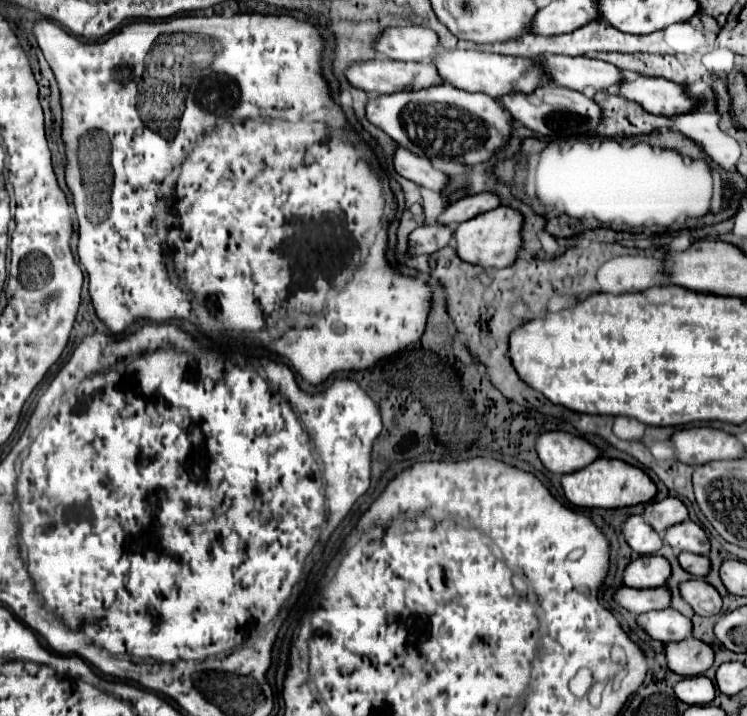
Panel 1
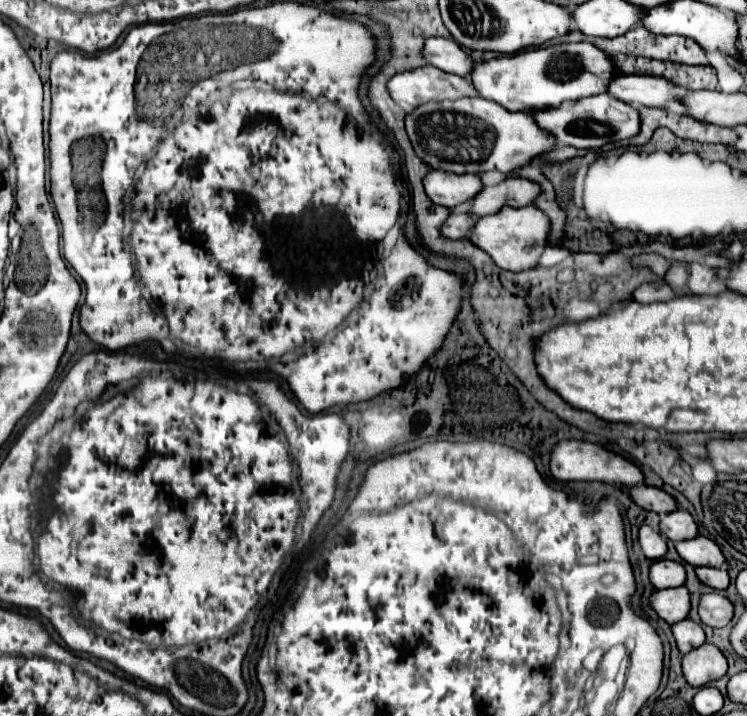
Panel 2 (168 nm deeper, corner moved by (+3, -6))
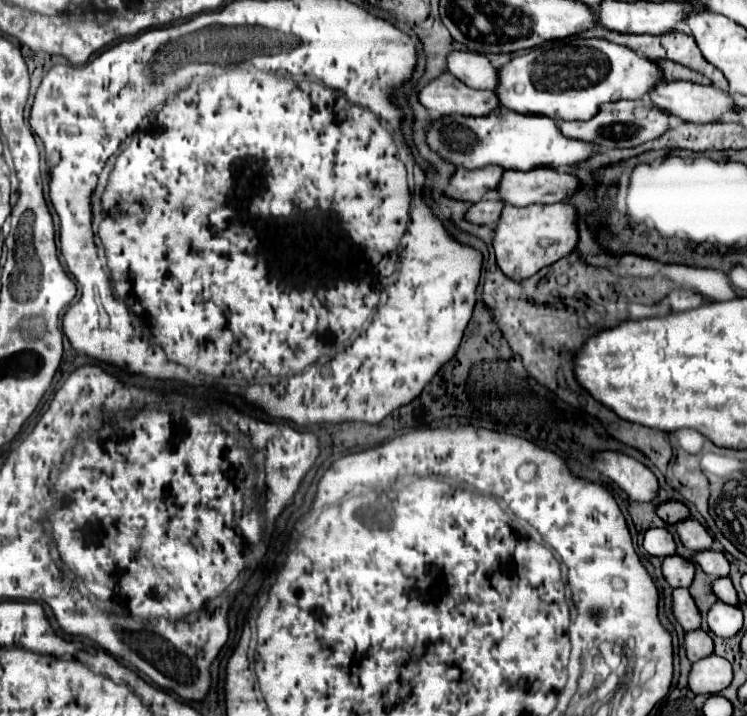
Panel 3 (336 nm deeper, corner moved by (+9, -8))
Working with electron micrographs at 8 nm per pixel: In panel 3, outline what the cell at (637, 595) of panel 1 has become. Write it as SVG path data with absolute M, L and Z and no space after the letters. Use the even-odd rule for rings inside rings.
M686 588L674 590L674 614L686 632L700 628L702 616L700 616L700 612L698 612L698 608Z

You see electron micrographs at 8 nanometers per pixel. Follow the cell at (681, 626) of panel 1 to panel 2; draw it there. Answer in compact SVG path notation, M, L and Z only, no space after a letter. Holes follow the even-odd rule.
M688 618L672 624L670 628L672 628L672 634L676 638L680 654L686 654L686 652L690 652L706 642L706 636L704 636L704 630L700 628L700 624L696 624Z

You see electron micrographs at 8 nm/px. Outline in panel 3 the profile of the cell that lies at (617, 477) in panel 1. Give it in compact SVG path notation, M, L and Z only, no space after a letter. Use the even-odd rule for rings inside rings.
M666 502L658 508L658 516L666 522L666 524L678 524L682 520L690 518L690 510L682 504L682 502Z

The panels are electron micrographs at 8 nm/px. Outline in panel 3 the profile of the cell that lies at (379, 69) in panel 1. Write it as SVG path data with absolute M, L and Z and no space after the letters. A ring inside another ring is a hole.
M444 72L432 80L422 92L420 102L438 114L466 114L466 116L486 116L490 110L500 106L498 96L492 90L476 90L462 84L450 72Z

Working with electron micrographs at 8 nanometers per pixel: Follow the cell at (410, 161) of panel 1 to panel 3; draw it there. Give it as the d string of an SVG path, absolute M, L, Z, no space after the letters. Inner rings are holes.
M460 166L450 180L450 188L446 190L446 194L456 200L478 202L486 192L498 188L502 174L502 166L484 166L482 170L466 170L464 166Z

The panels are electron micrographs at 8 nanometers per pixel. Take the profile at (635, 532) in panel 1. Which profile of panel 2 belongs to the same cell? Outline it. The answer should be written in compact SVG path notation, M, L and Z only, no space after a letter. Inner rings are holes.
M642 526L638 530L638 544L642 554L650 560L658 560L666 554L666 540L658 532L654 532L650 526Z

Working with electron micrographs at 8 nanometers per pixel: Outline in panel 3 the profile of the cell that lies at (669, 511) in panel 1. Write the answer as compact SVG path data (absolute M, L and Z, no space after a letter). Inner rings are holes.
M684 520L684 522L678 522L676 524L678 528L678 536L682 540L682 544L694 552L700 552L700 550L710 550L714 540L712 536L708 534L708 530L698 522L698 520Z

